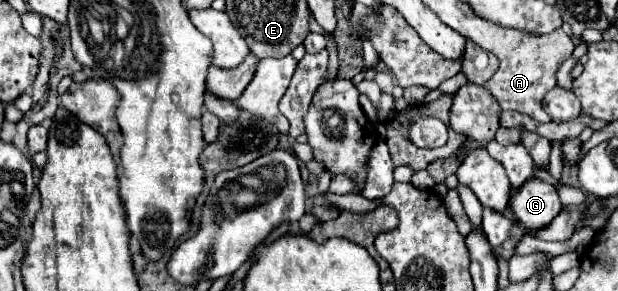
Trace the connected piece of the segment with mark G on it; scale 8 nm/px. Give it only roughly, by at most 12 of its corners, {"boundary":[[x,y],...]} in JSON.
{"boundary":[[537,178],[515,190],[509,206],[531,232],[563,208],[557,190]]}

